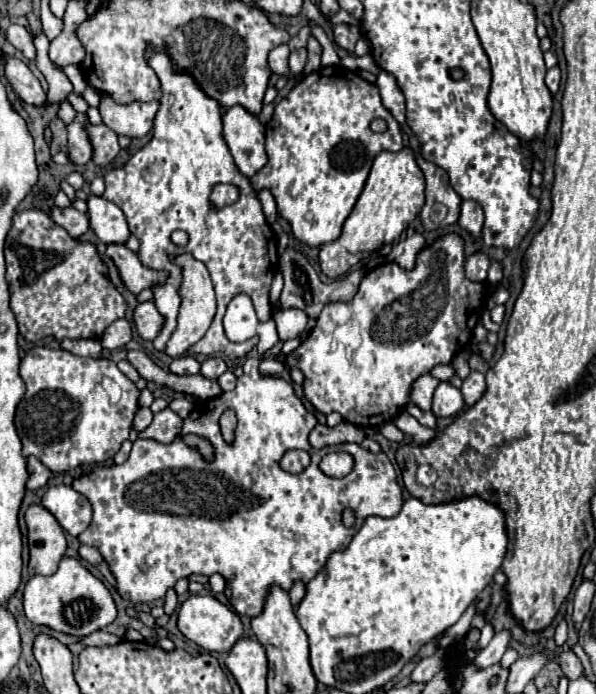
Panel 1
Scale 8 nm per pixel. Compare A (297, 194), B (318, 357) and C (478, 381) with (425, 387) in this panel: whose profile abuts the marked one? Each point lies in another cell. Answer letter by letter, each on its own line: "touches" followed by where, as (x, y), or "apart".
A: apart
B: touches (413, 382)
C: apart

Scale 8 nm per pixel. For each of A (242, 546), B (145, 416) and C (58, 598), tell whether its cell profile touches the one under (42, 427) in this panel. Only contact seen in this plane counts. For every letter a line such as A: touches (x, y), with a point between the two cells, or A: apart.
A: touches (100, 462)
B: touches (134, 417)
C: apart

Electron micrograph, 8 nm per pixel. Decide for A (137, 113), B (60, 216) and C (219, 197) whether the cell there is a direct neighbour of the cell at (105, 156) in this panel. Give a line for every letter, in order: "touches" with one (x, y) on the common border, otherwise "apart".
A: touches (110, 128)
B: apart
C: apart

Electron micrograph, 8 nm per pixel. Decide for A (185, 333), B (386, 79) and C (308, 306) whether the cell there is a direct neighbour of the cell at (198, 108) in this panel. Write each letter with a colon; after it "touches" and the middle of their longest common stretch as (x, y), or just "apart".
A: touches (213, 289)
B: apart
C: touches (279, 263)

